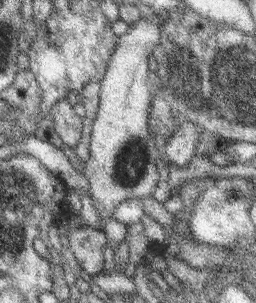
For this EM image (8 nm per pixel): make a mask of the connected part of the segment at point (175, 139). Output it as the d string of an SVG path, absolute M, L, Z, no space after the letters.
M185 124L179 130L175 130L165 144L165 156L169 163L180 168L187 166L190 159L196 156L196 147L201 136L201 130L193 124Z

